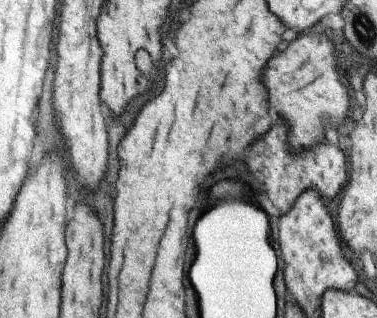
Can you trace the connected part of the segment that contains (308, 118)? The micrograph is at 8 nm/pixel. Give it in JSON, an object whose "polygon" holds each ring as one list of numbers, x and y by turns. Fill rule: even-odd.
{"polygon":[[315,29,302,31,291,40,282,52,272,56,262,72,262,84,268,92,268,104,288,124,287,147,293,153,311,149,314,144,324,141,328,128,336,130,348,112,348,94,336,74,336,54,332,52,328,38],[320,38,320,52,316,42],[326,42,326,46,324,46]]}

